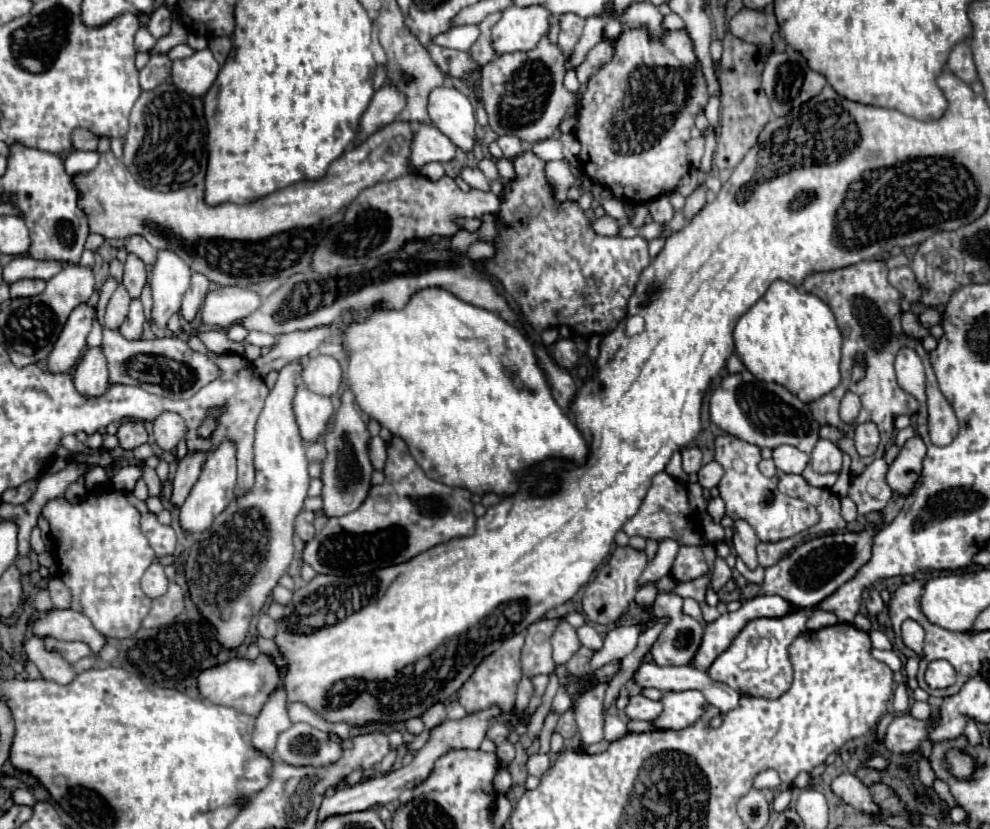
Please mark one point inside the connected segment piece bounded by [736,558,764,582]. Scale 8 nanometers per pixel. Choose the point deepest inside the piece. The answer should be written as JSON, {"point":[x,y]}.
{"point":[751,576]}

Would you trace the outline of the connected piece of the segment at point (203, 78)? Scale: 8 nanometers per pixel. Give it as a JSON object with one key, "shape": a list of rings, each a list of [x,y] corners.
{"shape":[[[206,48],[206,50],[194,52],[188,58],[174,60],[170,78],[172,78],[174,86],[184,90],[186,94],[204,96],[208,92],[208,88],[212,86],[212,82],[216,80],[218,70],[220,70],[218,62]]]}

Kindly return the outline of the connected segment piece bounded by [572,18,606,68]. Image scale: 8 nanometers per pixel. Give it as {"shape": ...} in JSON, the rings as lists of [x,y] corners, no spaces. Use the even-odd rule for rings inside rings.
{"shape":[[[588,18],[586,20],[586,26],[584,26],[584,34],[580,38],[580,42],[576,44],[574,48],[574,54],[572,54],[572,64],[574,68],[586,58],[588,50],[594,48],[598,42],[602,42],[602,28],[604,28],[604,20],[602,18]]]}

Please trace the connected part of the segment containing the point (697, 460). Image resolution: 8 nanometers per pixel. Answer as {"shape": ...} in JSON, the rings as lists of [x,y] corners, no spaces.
{"shape":[[[696,446],[690,448],[682,448],[682,462],[684,462],[684,470],[688,474],[698,472],[702,468],[702,452]]]}

